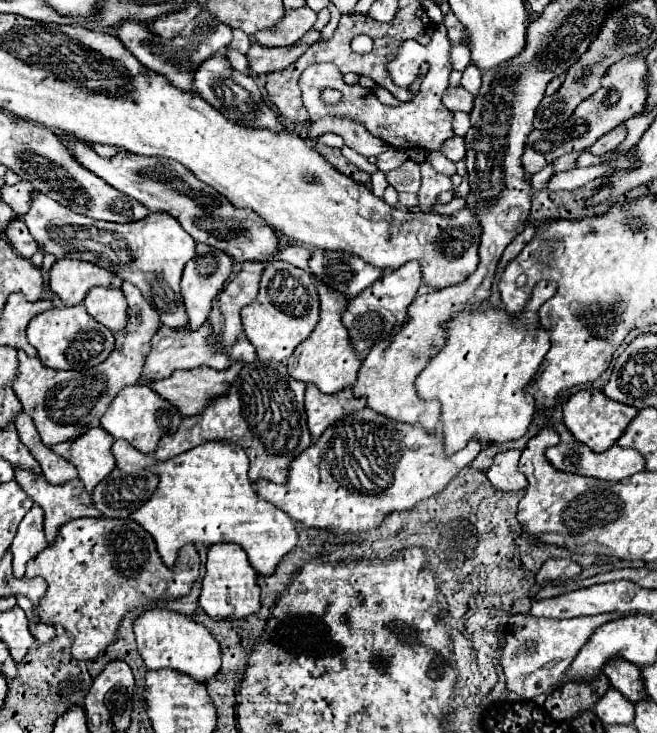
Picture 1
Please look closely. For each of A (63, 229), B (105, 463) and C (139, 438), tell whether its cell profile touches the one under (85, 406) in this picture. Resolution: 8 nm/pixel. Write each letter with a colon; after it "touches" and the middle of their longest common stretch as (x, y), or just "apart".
A: touches (145, 298)
B: touches (58, 443)
C: touches (113, 398)

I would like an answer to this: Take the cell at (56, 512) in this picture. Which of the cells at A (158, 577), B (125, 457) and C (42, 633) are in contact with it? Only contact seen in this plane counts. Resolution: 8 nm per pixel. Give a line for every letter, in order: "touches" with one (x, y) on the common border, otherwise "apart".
A: touches (69, 520)
B: touches (95, 507)
C: apart

